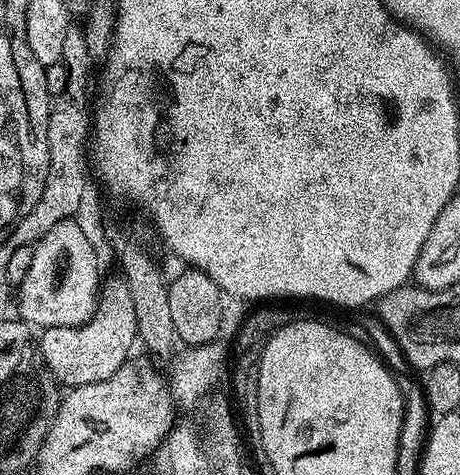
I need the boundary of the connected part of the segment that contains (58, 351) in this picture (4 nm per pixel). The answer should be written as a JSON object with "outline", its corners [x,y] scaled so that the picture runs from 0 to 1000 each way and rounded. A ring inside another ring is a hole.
{"outline":[[[261,581],[224,587],[217,623],[209,632],[209,655],[196,674],[176,686],[89,693],[83,703],[96,766],[107,787],[115,787],[124,806],[139,817],[204,808],[213,800],[230,800],[230,792],[248,792],[248,783],[257,783],[257,775],[280,760],[278,743],[298,720],[291,632],[276,594]]]}

